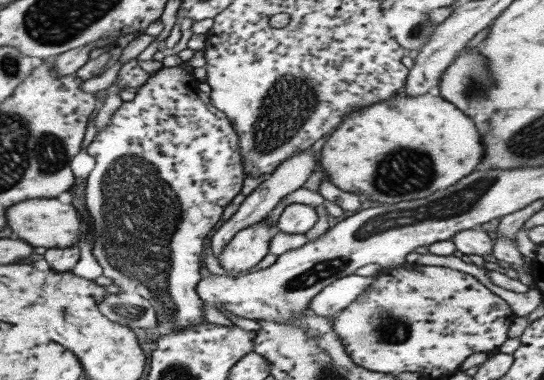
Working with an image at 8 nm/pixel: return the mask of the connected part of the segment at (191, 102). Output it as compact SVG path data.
M162 68L154 73L143 86L139 87L135 98L123 101L117 111L112 114L109 124L102 128L86 151L95 159L94 167L86 178L86 208L89 229L93 234L92 255L102 266L103 276L111 279L113 284L121 288L121 292L137 292L146 298L155 309L158 318L158 330L161 335L169 334L206 321L203 317L204 302L198 297L196 286L201 281L200 256L205 244L205 236L215 228L221 220L225 207L242 192L245 177L243 161L239 148L239 138L228 116L211 104L210 94L199 89L199 80L183 68Z

